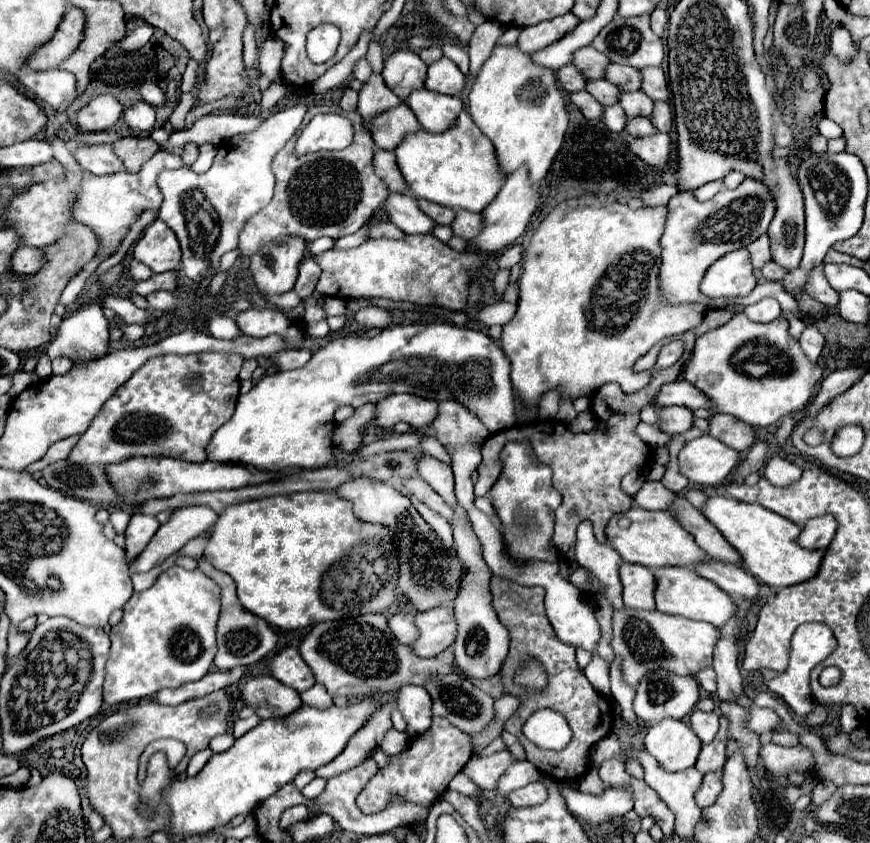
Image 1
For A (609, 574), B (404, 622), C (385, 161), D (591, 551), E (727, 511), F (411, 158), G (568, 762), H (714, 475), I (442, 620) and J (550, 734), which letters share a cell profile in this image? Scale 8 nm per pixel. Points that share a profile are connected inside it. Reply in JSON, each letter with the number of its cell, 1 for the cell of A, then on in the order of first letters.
{"A":1,"B":2,"C":3,"D":1,"E":4,"F":5,"G":6,"H":7,"I":8,"J":9}

